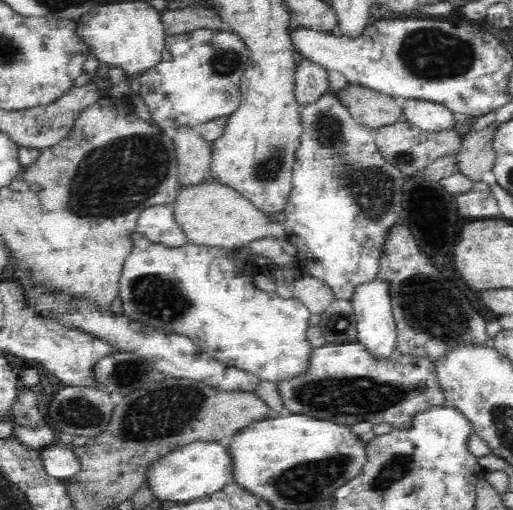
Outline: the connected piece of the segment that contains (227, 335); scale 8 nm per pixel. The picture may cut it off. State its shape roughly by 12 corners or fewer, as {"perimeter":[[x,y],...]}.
{"perimeter":[[134,234],[122,308],[280,384],[311,312],[224,248]]}

